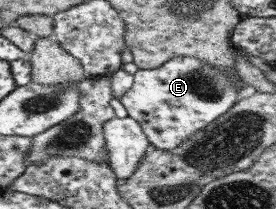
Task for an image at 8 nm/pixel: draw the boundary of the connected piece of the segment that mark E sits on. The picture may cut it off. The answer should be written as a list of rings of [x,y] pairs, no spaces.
[[[178,56],[160,67],[133,73],[133,84],[120,97],[128,115],[136,120],[152,147],[171,150],[199,129],[224,115],[239,99],[239,89],[230,74],[192,56]]]

